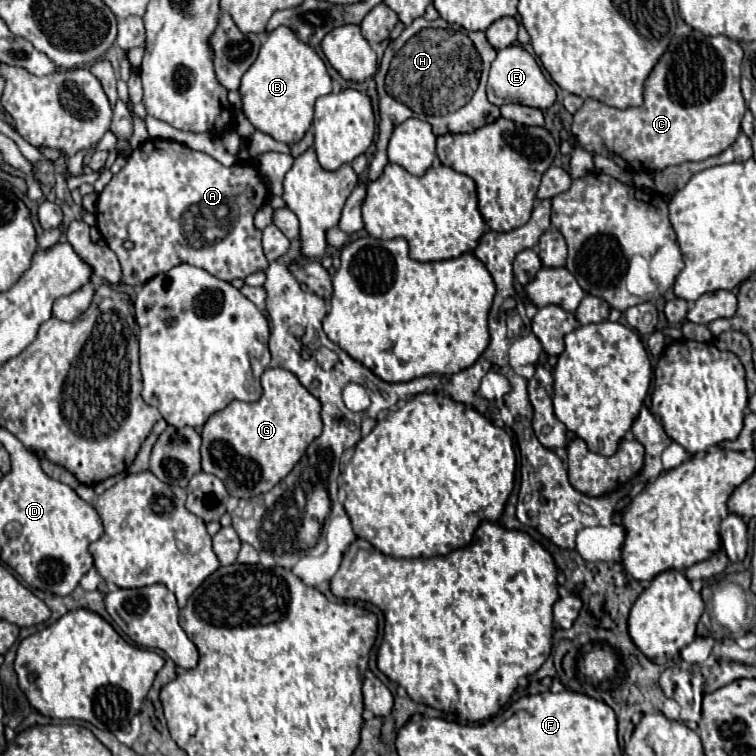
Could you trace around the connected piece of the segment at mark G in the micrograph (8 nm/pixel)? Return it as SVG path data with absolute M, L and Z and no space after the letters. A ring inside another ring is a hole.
M265 369L261 375L263 395L255 403L243 403L233 401L227 409L215 413L203 427L203 445L201 445L201 467L203 471L219 477L229 495L239 499L253 499L259 497L271 487L275 487L279 481L283 481L289 471L295 467L295 463L305 455L305 449L311 445L313 439L321 435L323 421L321 421L321 403L315 399L301 383L299 379L287 371L287 369Z

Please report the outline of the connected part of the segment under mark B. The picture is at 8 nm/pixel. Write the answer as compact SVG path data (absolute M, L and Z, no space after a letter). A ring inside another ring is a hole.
M277 27L261 45L257 61L243 75L239 93L243 111L255 129L271 135L279 143L293 145L311 129L313 105L319 97L331 93L331 77L313 47L299 41L289 27Z

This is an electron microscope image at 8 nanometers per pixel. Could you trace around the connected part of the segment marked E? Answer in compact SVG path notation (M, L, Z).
M509 45L497 51L497 57L491 65L487 99L497 107L503 107L505 103L523 103L527 107L537 107L545 111L555 103L557 93L555 93L555 87L545 79L537 61L521 45Z

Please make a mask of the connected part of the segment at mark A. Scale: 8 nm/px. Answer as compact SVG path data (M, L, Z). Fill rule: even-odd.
M149 139L127 157L127 165L113 175L111 183L99 193L95 217L99 233L121 263L123 281L127 285L143 285L179 263L191 263L223 281L233 281L259 269L267 269L267 259L261 247L261 231L253 225L253 215L267 201L267 195L267 183L253 163L223 167L207 153L193 151L183 143ZM127 239L133 239L133 249L123 247L123 241Z

